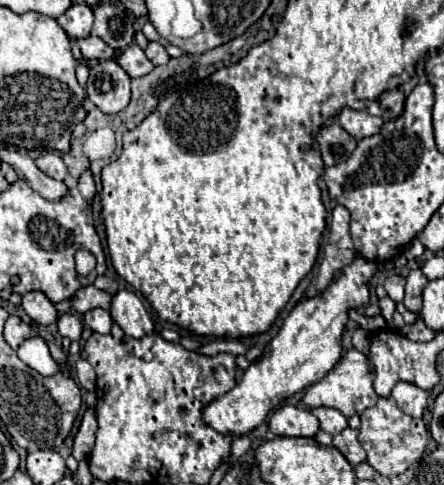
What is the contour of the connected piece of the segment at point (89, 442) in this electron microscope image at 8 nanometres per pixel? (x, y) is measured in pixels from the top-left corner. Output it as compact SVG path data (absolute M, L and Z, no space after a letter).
M86 408L84 416L82 416L82 422L80 422L80 428L74 436L72 456L76 460L86 460L94 448L94 434L96 434L96 414L92 408Z

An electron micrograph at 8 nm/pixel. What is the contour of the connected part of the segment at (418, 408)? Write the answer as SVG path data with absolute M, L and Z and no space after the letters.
M398 382L392 390L392 398L396 400L396 404L402 412L406 412L408 416L414 416L414 418L422 418L426 406L428 406L428 394L410 382Z

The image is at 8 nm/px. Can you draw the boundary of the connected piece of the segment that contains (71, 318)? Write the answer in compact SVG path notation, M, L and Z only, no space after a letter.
M62 314L58 318L58 332L64 338L80 340L80 334L82 334L82 322L80 322L80 318L74 316L74 314Z

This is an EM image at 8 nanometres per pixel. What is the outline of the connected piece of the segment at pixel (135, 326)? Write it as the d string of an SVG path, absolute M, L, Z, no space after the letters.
M118 290L112 296L110 316L128 336L146 336L146 332L154 332L154 324L144 304L130 290Z

